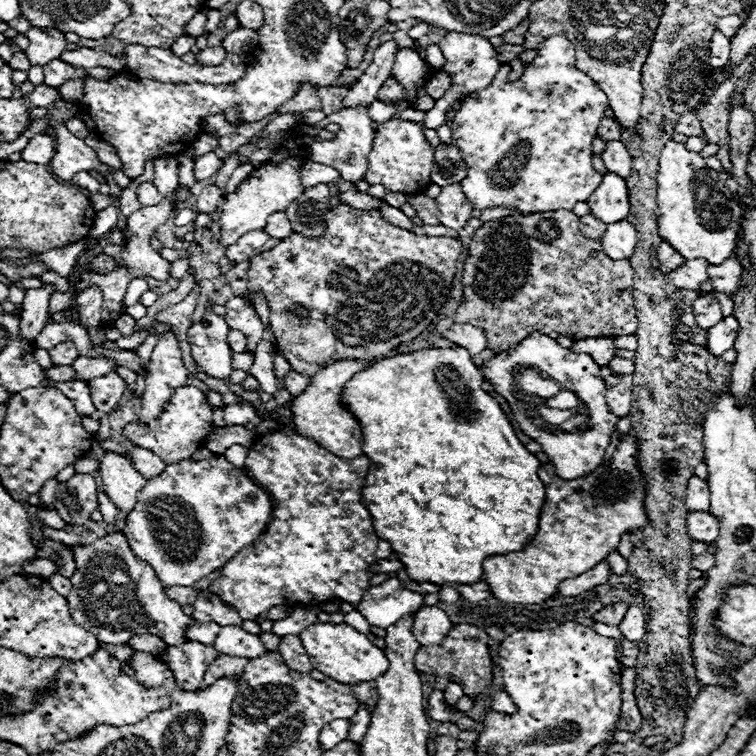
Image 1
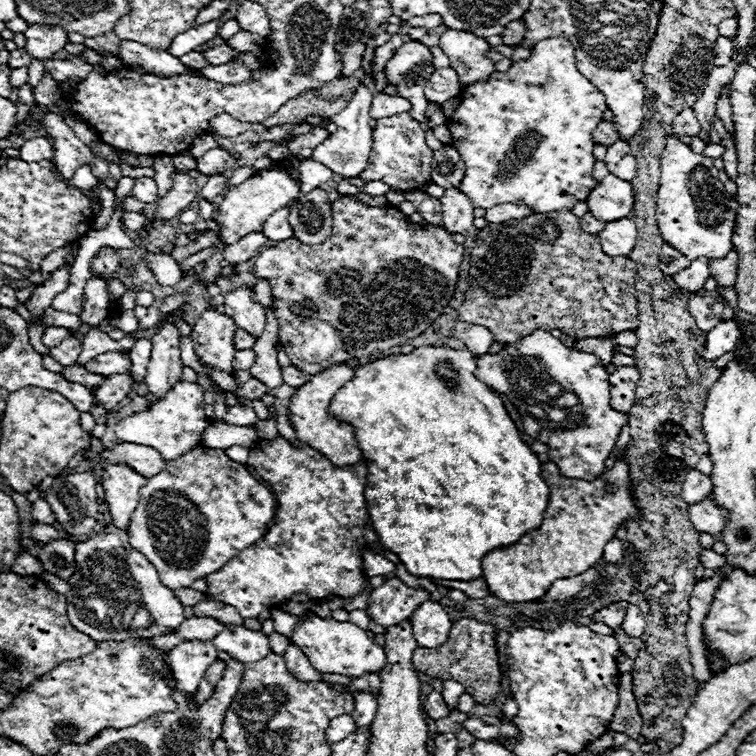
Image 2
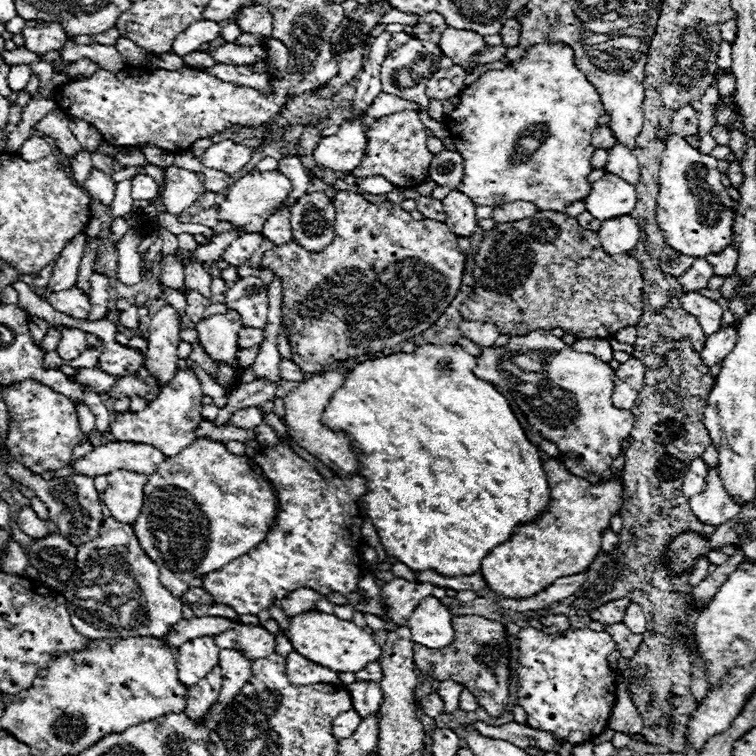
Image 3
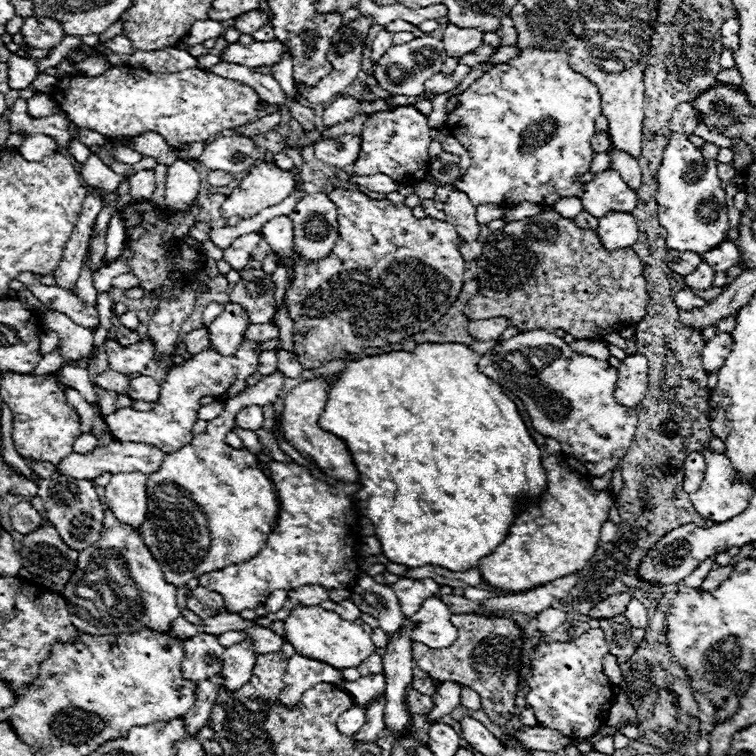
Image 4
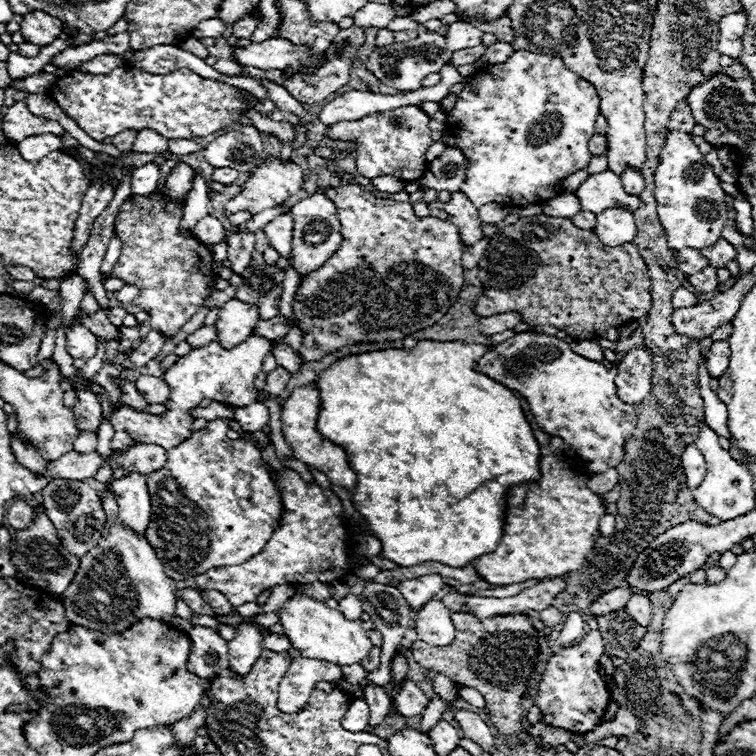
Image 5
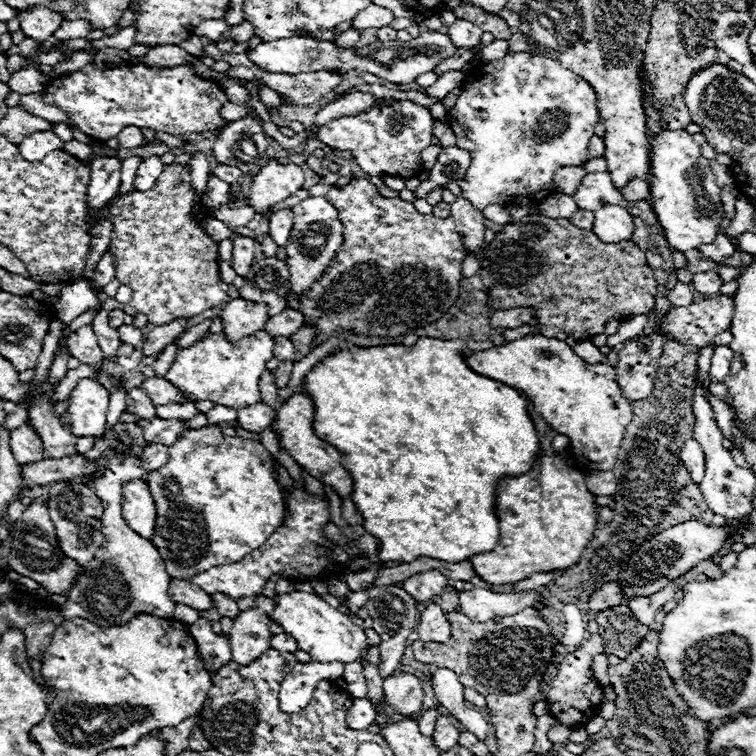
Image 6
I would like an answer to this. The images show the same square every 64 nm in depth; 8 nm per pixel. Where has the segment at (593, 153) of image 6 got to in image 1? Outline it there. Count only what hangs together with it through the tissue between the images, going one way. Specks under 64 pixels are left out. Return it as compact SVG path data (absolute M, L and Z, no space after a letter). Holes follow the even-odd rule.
M602 118L602 124L598 126L596 136L608 142L608 140L620 140L620 134L622 134L622 126L614 118Z

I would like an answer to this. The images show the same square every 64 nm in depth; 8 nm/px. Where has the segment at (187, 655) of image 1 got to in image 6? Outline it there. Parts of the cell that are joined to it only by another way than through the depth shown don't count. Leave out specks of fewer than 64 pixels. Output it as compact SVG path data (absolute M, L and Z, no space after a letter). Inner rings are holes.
M200 618L198 622L190 624L190 634L194 636L194 640L198 640L198 656L204 660L206 670L210 672L218 672L222 666L226 666L232 656L230 656L230 644L224 636L218 636L210 622Z

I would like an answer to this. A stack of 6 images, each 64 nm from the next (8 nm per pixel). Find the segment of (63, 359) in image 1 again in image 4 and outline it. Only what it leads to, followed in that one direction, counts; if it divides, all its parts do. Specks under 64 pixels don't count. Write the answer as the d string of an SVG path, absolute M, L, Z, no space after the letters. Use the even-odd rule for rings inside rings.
M49 310L46 316L42 316L42 324L45 330L54 330L60 336L60 354L64 358L78 360L82 356L92 354L92 332L84 326L74 324L68 316L54 310Z

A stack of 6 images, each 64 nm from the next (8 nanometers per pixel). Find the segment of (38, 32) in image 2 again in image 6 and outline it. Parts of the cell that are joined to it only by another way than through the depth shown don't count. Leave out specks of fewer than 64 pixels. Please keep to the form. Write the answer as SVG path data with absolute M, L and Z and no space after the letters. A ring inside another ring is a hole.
M32 6L30 10L20 12L18 18L20 18L22 34L26 38L32 38L38 44L46 42L54 34L54 30L60 28L60 24L64 20L58 12L52 12L44 6Z

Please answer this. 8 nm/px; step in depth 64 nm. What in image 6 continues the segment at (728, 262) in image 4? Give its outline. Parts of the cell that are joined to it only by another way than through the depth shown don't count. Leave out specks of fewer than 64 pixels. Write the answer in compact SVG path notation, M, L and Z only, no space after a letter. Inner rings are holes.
M720 232L720 236L712 242L712 244L706 244L706 246L702 246L702 248L698 248L704 256L708 256L710 260L714 260L714 262L724 262L724 258L728 258L728 256L732 256L734 254L734 244L730 242L730 238L728 236L724 236L722 232Z

